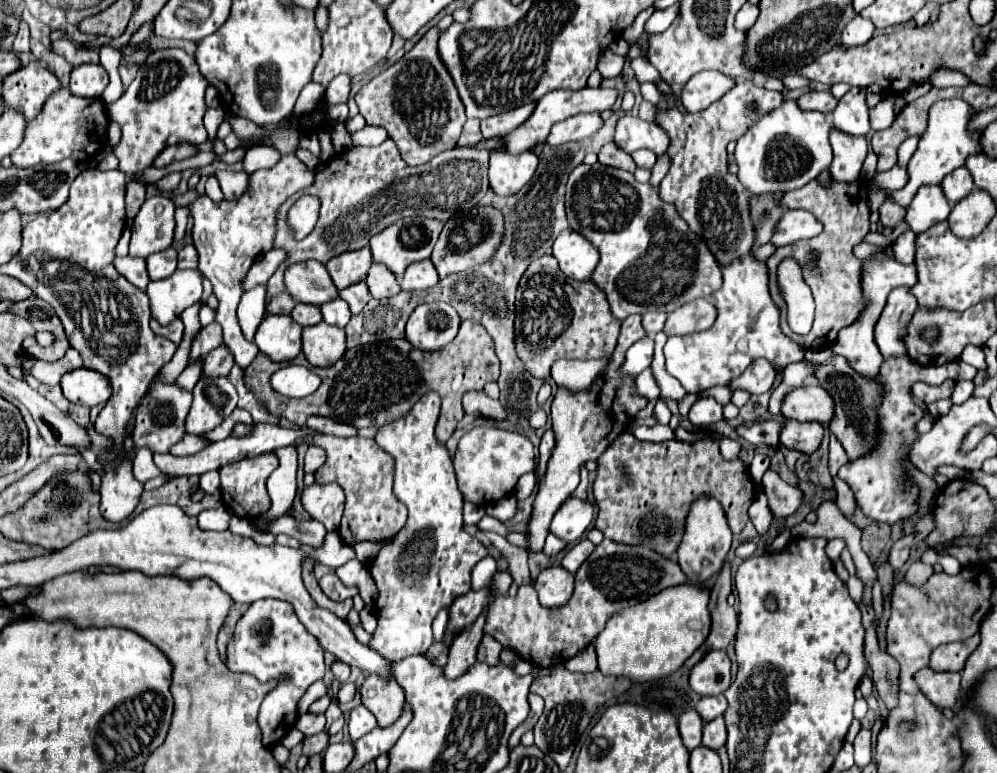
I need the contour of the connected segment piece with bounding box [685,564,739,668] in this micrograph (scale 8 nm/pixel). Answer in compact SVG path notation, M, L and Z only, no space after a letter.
M725 564L719 572L719 578L711 590L709 598L709 614L711 614L711 632L701 648L685 662L687 668L693 668L707 652L725 650L733 640L739 626L739 616L733 606L729 606L727 596L731 594L731 568Z

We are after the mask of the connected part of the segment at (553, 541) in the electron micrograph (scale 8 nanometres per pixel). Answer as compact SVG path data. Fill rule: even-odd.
M549 534L549 536L547 536L547 542L545 542L545 548L543 548L543 554L545 554L545 556L555 556L555 554L559 554L565 546L567 546L565 542L561 542L557 536Z

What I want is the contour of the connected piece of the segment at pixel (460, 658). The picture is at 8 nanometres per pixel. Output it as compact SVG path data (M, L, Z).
M487 604L485 610L481 612L481 616L479 616L467 630L463 630L463 632L453 640L453 644L451 644L451 648L449 648L449 662L447 662L447 666L445 666L445 676L447 676L447 678L457 678L457 676L461 676L461 674L475 662L477 644L481 644L481 636L485 634L485 632L483 632L483 626L485 626L487 608L489 608L489 604Z

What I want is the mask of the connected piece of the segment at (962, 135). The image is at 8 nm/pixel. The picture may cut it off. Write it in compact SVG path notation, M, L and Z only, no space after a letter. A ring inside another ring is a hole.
M953 98L953 100L935 102L931 106L931 110L929 110L927 132L925 132L925 136L921 136L919 146L917 146L915 154L911 156L911 160L909 160L909 166L907 166L909 180L907 180L907 184L903 188L899 188L899 190L877 190L877 192L871 192L869 194L871 210L877 210L885 200L893 200L895 204L907 208L911 204L913 196L917 194L917 190L923 184L939 184L945 178L945 174L953 172L955 168L961 168L965 164L967 156L981 152L979 132L975 132L975 134L967 132L969 116L971 116L971 108L967 106L965 100Z

